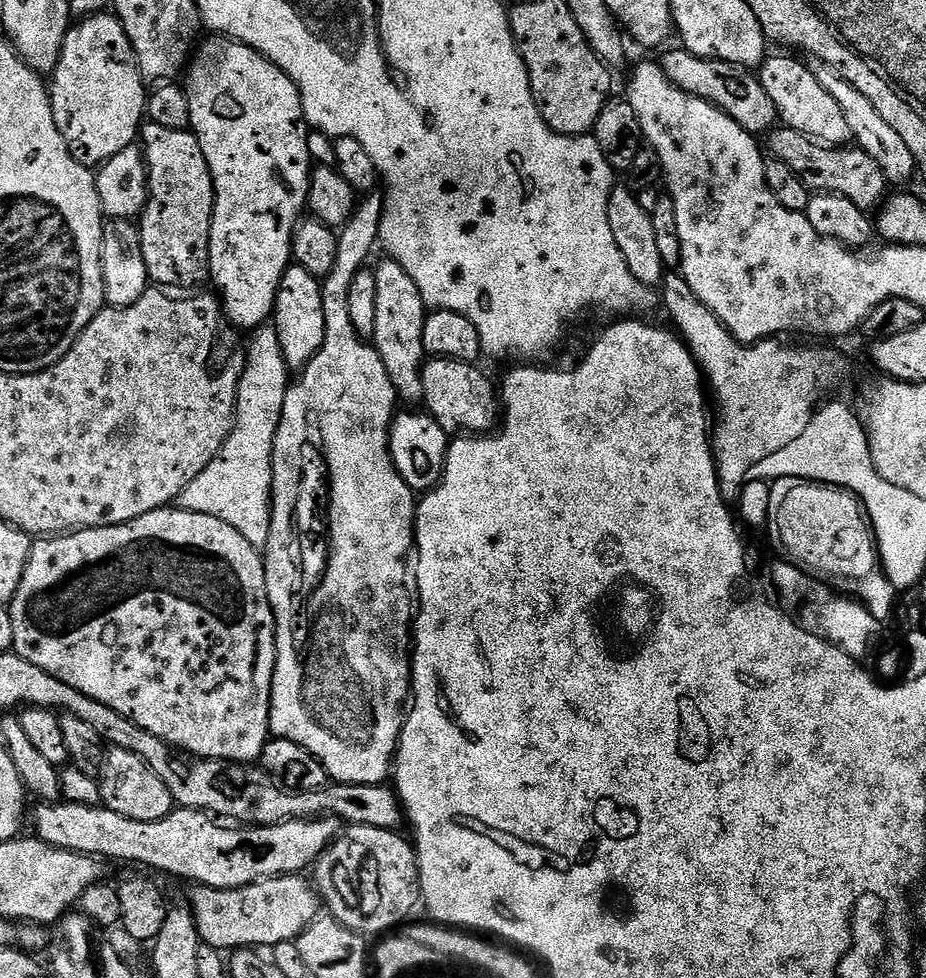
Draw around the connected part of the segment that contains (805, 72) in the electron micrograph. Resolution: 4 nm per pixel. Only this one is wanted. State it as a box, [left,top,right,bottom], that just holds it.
[758,55,852,146]

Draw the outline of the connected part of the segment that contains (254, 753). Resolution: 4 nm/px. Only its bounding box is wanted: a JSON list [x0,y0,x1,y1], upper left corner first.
[7,506,276,764]

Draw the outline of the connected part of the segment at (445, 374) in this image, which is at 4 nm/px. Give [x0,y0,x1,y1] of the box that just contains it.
[423,358,502,434]

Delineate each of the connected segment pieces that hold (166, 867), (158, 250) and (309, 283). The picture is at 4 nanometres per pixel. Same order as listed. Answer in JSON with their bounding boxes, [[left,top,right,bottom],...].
[[35,802,342,888],[138,122,216,290],[274,263,326,370]]

